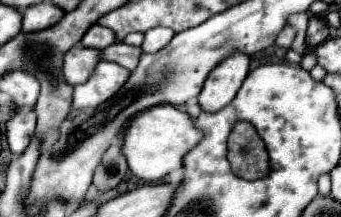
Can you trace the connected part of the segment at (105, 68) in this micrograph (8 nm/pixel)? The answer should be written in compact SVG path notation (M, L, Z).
M99 61L87 83L73 87L73 109L87 109L105 103L127 81L129 69L113 63Z

